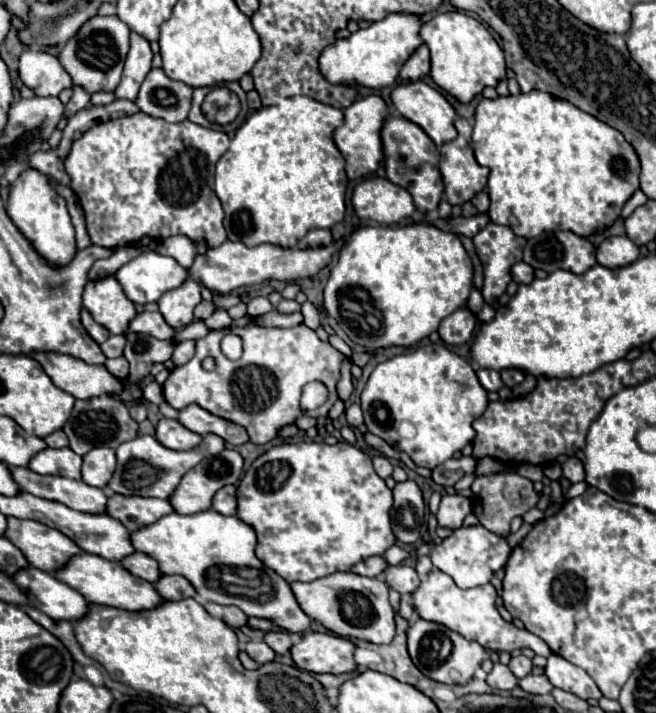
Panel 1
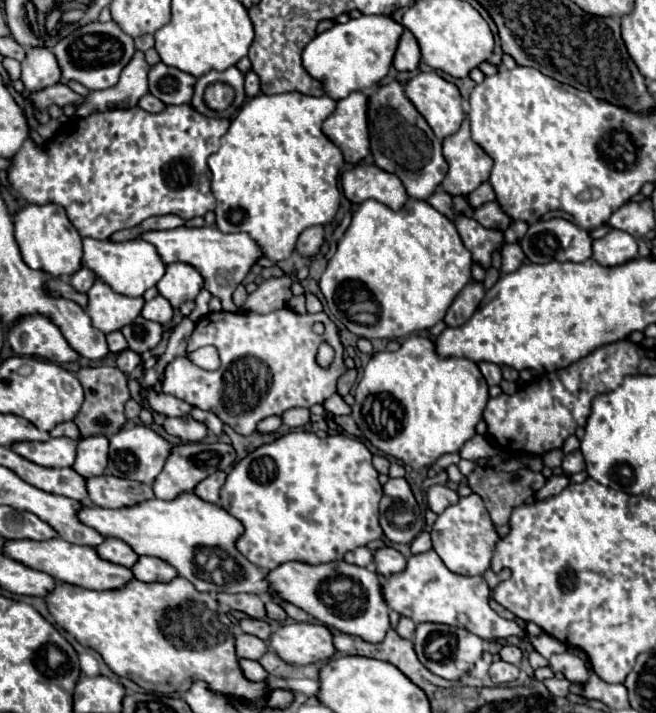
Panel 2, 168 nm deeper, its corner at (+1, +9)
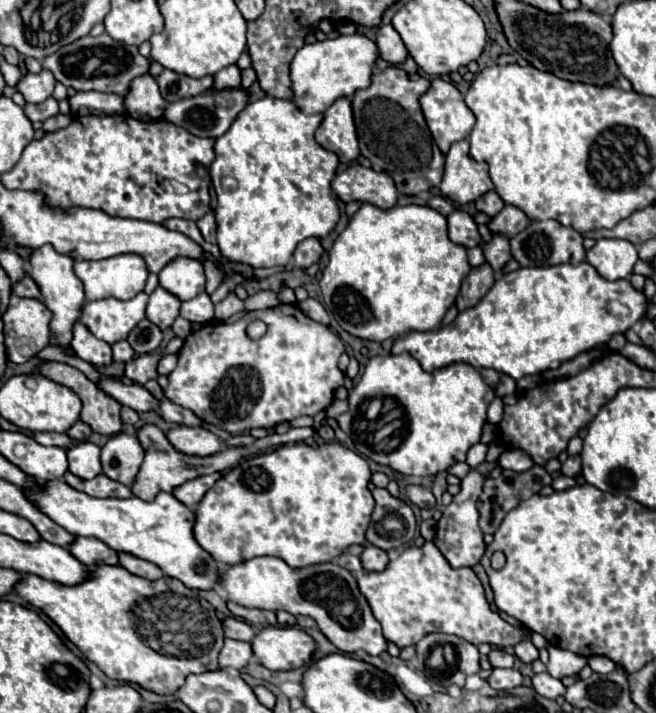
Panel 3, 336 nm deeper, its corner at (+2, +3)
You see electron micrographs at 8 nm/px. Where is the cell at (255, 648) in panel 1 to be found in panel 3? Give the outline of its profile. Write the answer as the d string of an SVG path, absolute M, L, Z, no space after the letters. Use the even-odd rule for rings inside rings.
M225 639L225 645L223 645L221 653L219 653L219 665L221 667L243 669L249 663L251 657L253 657L251 643L235 641L235 639Z

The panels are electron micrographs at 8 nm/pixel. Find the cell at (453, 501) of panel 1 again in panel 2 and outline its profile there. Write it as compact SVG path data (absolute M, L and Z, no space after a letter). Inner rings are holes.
M432 485L426 491L426 499L428 499L428 507L434 513L442 513L442 509L446 509L446 505L452 505L454 501L458 501L458 493L446 485Z

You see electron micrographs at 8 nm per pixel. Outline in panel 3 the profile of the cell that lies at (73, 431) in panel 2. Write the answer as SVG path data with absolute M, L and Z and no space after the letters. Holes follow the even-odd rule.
M77 421L69 431L67 431L67 435L75 441L75 443L79 443L79 441L85 441L85 439L89 439L89 435L91 435L91 429L89 429L89 425L85 425L83 421Z

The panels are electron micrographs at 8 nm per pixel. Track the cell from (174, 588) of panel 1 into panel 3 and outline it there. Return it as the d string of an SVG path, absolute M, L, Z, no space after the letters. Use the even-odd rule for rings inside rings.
M121 553L121 555L119 555L119 563L121 563L121 567L125 567L129 573L133 573L133 575L137 575L137 577L143 577L143 579L149 579L149 581L157 581L157 579L165 577L165 573L163 573L155 563L137 559L135 555L129 555L129 553Z

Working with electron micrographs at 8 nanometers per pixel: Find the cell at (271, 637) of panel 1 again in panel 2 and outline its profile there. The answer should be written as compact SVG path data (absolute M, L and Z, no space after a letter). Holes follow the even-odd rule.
M250 617L240 619L238 627L240 627L244 633L256 635L256 637L262 639L262 641L268 641L268 639L270 639L270 633L272 633L270 625L268 625L266 621L262 621L262 619L250 619Z

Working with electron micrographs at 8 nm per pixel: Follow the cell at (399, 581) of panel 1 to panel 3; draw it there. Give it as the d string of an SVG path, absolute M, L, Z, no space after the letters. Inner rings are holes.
M373 545L365 547L365 551L361 555L361 561L363 561L365 571L383 571L389 565L387 551L381 551L379 547L373 547Z

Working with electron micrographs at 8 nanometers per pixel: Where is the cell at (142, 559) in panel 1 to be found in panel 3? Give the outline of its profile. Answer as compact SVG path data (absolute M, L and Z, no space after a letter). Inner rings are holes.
M77 537L73 545L69 545L69 551L87 567L97 565L119 565L119 555L109 545L101 543L95 537Z

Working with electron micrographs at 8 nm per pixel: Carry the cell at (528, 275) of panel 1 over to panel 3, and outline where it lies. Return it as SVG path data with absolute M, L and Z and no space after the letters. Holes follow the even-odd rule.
M493 235L493 239L487 245L483 245L483 251L487 263L493 267L495 273L499 273L513 259L509 251L509 241L503 235Z

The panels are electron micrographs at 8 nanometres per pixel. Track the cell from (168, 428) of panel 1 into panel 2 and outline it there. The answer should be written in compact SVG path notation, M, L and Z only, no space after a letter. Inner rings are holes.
M168 417L164 421L164 429L168 435L178 437L184 443L196 443L196 441L206 439L208 435L206 425L200 421L194 421L192 417L176 417L176 419Z

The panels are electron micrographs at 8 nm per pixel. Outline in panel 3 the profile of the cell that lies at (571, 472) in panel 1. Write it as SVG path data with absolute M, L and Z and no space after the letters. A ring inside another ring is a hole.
M579 455L567 457L567 461L561 467L561 473L567 475L567 477L577 477L581 473L581 457Z

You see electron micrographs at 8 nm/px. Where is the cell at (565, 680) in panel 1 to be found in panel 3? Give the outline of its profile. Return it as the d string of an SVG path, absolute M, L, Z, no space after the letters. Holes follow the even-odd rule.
M551 647L547 673L551 677L557 677L557 679L561 679L561 677L575 677L585 665L587 665L585 657L573 653L573 651Z

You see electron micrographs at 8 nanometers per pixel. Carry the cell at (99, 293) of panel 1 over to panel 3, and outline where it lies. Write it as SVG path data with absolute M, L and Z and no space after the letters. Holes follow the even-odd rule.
M139 293L129 301L99 299L87 301L81 311L81 323L101 341L113 345L127 337L127 333L145 317L147 295Z

